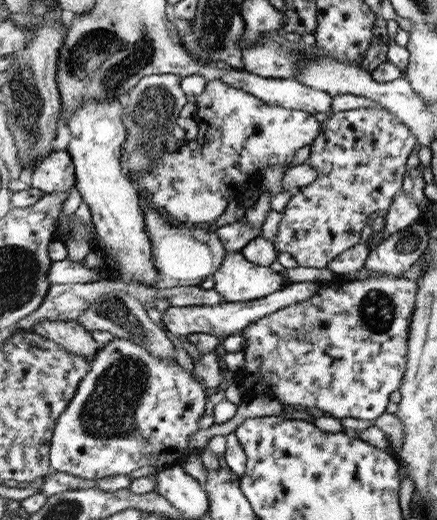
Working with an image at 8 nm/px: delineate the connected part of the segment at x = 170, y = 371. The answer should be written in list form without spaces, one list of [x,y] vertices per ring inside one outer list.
[[[115,338],[98,353],[98,356],[92,362],[92,371],[82,381],[70,407],[59,418],[54,435],[54,444],[52,445],[51,461],[53,469],[56,472],[71,473],[85,479],[100,480],[114,475],[129,475],[133,471],[141,469],[141,467],[147,467],[147,465],[167,468],[181,464],[185,456],[193,454],[193,451],[192,453],[187,451],[187,441],[190,440],[193,433],[200,430],[198,419],[205,413],[205,401],[207,401],[205,399],[205,389],[201,387],[201,383],[195,381],[189,375],[189,372],[179,365],[177,360],[155,357],[154,353],[148,351],[144,345],[135,343],[132,339]]]

